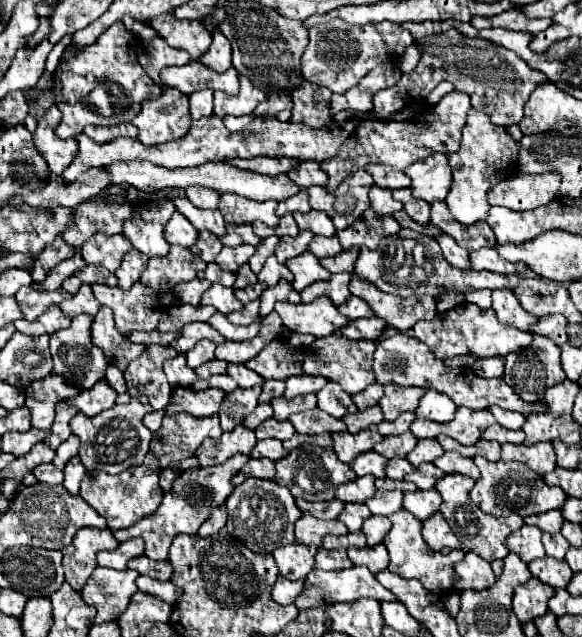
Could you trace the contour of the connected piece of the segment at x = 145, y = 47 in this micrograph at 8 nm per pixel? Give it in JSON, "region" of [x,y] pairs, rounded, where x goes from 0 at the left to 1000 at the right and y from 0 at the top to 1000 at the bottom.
{"region":[[[268,60],[268,63],[254,63],[254,66],[241,66],[237,72],[237,97],[244,100],[244,107],[251,110],[251,116],[278,138],[285,138],[275,126],[275,113],[289,104],[313,104],[328,96],[326,85],[320,85],[316,78],[302,78],[292,75],[282,60]]]}

